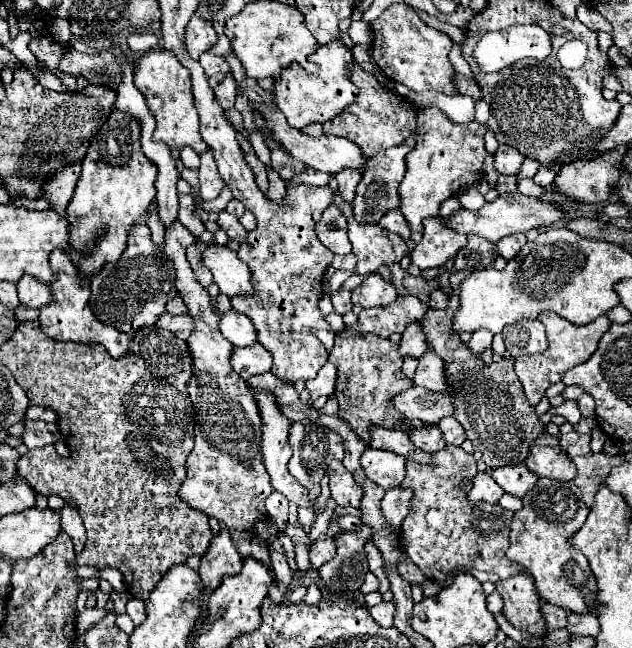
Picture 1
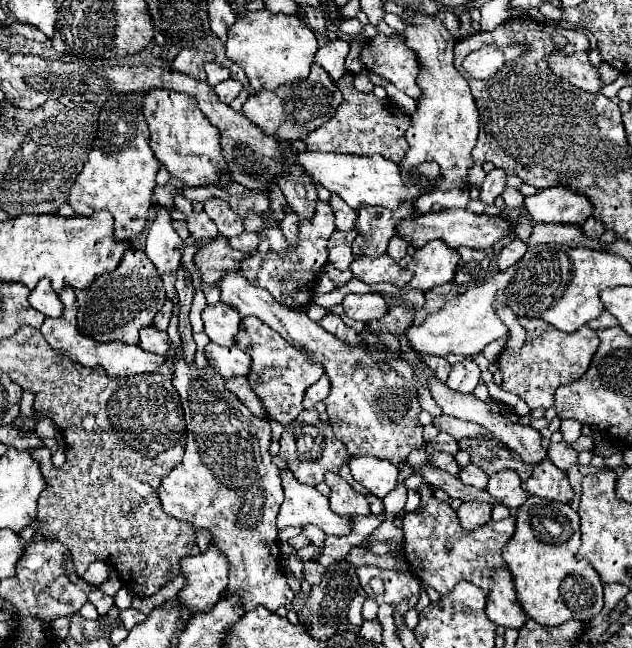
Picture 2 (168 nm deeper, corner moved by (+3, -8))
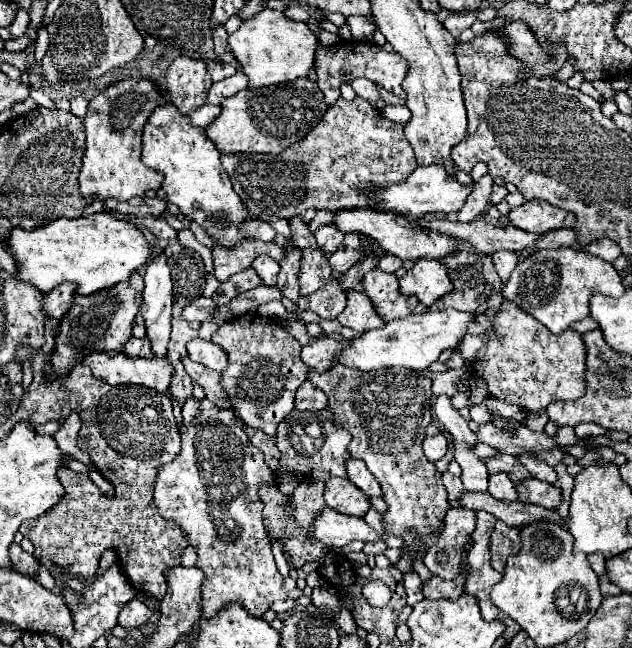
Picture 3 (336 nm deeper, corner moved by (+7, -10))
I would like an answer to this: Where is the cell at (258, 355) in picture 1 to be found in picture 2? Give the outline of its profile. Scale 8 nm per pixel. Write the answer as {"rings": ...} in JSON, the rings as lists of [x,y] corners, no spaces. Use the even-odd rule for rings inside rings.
{"rings":[[[208,343],[204,353],[222,377],[246,377],[252,369],[252,359],[240,347],[220,347],[216,343]]]}

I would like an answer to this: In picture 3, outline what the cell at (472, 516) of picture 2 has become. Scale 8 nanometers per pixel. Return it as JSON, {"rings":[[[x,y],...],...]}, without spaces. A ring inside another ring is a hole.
{"rings":[[[464,507],[448,509],[444,529],[440,531],[436,545],[432,545],[424,555],[424,565],[430,569],[432,575],[452,581],[456,579],[456,575],[462,573],[460,563],[464,545],[470,539],[474,527],[476,527],[474,511]]]}

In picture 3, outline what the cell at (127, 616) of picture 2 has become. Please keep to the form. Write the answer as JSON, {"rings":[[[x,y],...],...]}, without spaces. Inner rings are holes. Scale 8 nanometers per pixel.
{"rings":[[[132,599],[128,605],[124,605],[124,609],[120,611],[120,625],[130,629],[130,627],[140,627],[144,625],[148,619],[152,617],[152,611],[140,601],[140,599]]]}

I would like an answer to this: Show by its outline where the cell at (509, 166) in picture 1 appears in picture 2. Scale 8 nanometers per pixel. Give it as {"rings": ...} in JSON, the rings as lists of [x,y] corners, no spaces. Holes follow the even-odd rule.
{"rings":[[[492,169],[492,171],[486,175],[486,179],[484,179],[482,187],[480,187],[480,199],[482,199],[486,205],[492,205],[494,199],[496,199],[498,195],[502,195],[502,191],[506,189],[506,177],[508,177],[508,175],[506,175],[502,169]]]}

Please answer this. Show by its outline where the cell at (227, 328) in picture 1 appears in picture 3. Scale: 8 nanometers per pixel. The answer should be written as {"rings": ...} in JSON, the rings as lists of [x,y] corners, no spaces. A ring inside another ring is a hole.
{"rings":[[[198,297],[198,299],[194,299],[190,305],[184,307],[182,317],[184,317],[188,323],[192,323],[192,321],[204,323],[204,321],[212,319],[214,309],[216,309],[216,303],[214,303],[212,299],[208,299],[208,297]]]}

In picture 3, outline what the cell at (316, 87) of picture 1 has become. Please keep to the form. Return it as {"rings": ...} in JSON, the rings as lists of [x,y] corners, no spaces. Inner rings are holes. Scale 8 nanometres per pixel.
{"rings":[[[296,79],[284,85],[262,87],[260,91],[244,89],[234,97],[224,99],[222,113],[204,129],[208,139],[216,143],[222,153],[280,153],[308,135],[324,117],[326,103],[316,83],[310,79]]]}

